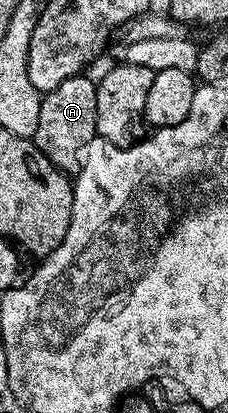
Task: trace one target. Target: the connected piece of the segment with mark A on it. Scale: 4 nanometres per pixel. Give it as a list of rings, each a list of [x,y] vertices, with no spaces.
[[[88,74],[72,75],[55,89],[44,92],[39,109],[39,125],[33,142],[62,173],[81,170],[83,152],[97,135],[97,85]]]

